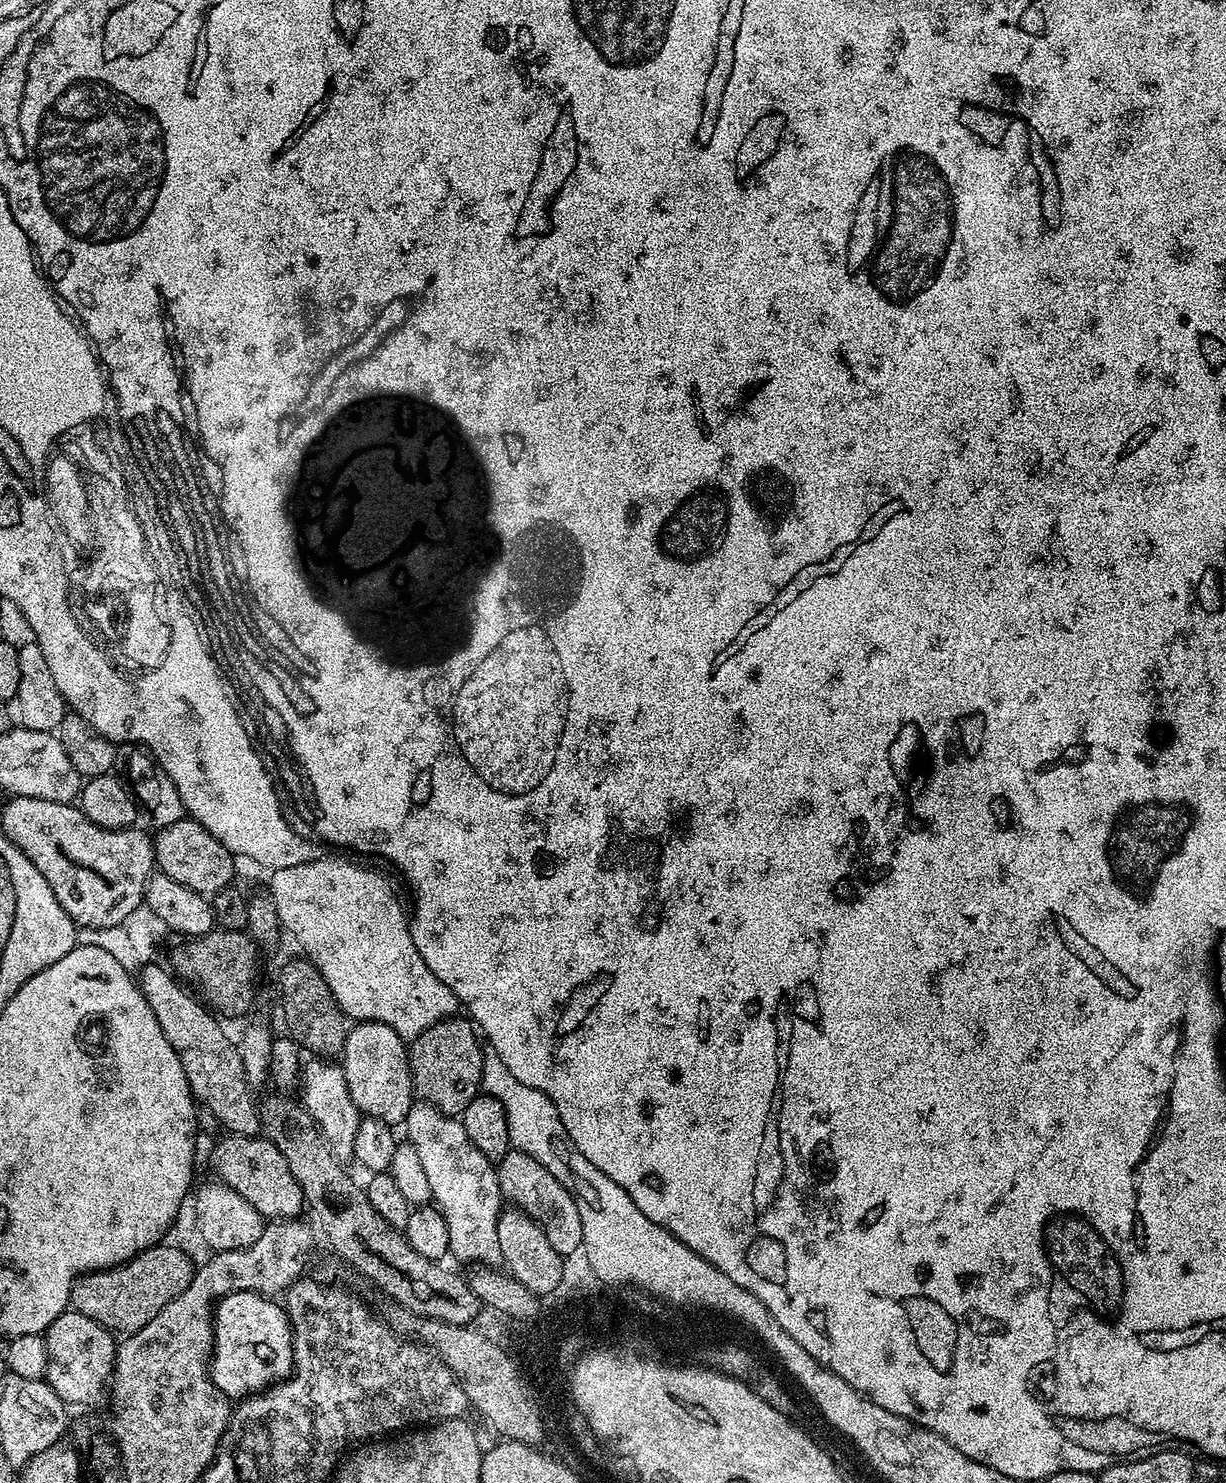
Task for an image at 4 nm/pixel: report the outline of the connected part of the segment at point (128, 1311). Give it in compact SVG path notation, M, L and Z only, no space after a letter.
M168 1243L155 1244L117 1268L104 1268L101 1272L88 1272L81 1276L72 1287L71 1307L86 1314L86 1318L94 1318L94 1322L113 1334L142 1330L150 1318L160 1313L162 1306L174 1302L174 1298L190 1286L194 1275L191 1258L182 1249Z

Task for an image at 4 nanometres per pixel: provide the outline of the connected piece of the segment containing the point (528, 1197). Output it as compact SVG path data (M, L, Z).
M513 1150L495 1165L495 1170L501 1197L511 1207L519 1208L530 1218L534 1218L534 1222L542 1226L542 1234L546 1234L550 1246L554 1246L560 1256L570 1255L581 1245L582 1225L576 1212L577 1207L573 1207L572 1200L565 1195L564 1189L556 1184L556 1180L552 1179L542 1162L536 1162L534 1158L530 1158L530 1154Z

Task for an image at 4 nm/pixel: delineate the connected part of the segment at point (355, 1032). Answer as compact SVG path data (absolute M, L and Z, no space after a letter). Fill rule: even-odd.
M366 1020L349 1027L342 1051L342 1067L350 1098L354 1098L354 1106L358 1106L364 1116L373 1116L393 1126L403 1125L414 1103L408 1049L406 1041L382 1022Z

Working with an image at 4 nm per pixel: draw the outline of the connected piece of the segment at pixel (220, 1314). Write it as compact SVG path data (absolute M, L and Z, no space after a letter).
M235 1292L221 1296L214 1309L210 1371L214 1386L218 1386L218 1390L222 1390L222 1394L232 1402L239 1402L249 1394L262 1392L277 1382L287 1380L294 1371L292 1323L288 1321L287 1311L275 1299L260 1296L257 1292Z

